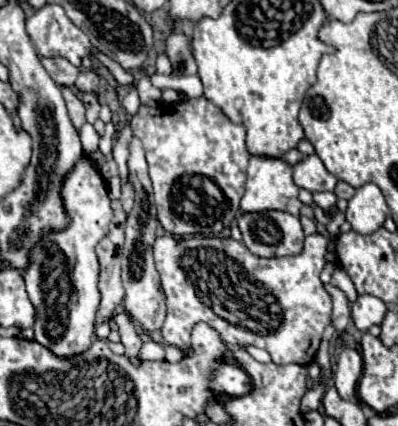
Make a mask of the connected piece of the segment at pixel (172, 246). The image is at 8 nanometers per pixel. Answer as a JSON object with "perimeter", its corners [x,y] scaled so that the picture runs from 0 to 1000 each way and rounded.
{"perimeter":[[[791,547],[766,556],[766,582],[751,601],[651,606],[585,559],[435,559],[430,549],[394,559],[384,573],[384,601],[394,638],[405,643],[410,685],[420,695],[420,746],[405,770],[415,803],[455,822],[475,822],[490,761],[520,756],[550,779],[570,812],[590,798],[601,812],[636,808],[666,817],[691,854],[781,854],[802,822],[812,775],[827,765],[832,746],[832,700],[802,653],[817,624],[812,601],[832,566],[829,554]]]}

